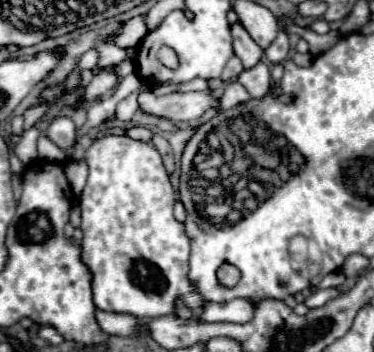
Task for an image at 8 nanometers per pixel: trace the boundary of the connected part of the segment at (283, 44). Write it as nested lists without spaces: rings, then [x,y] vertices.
[[[279,31],[275,41],[265,49],[265,57],[271,63],[283,63],[287,59],[287,53],[289,53],[289,37],[285,31]]]

